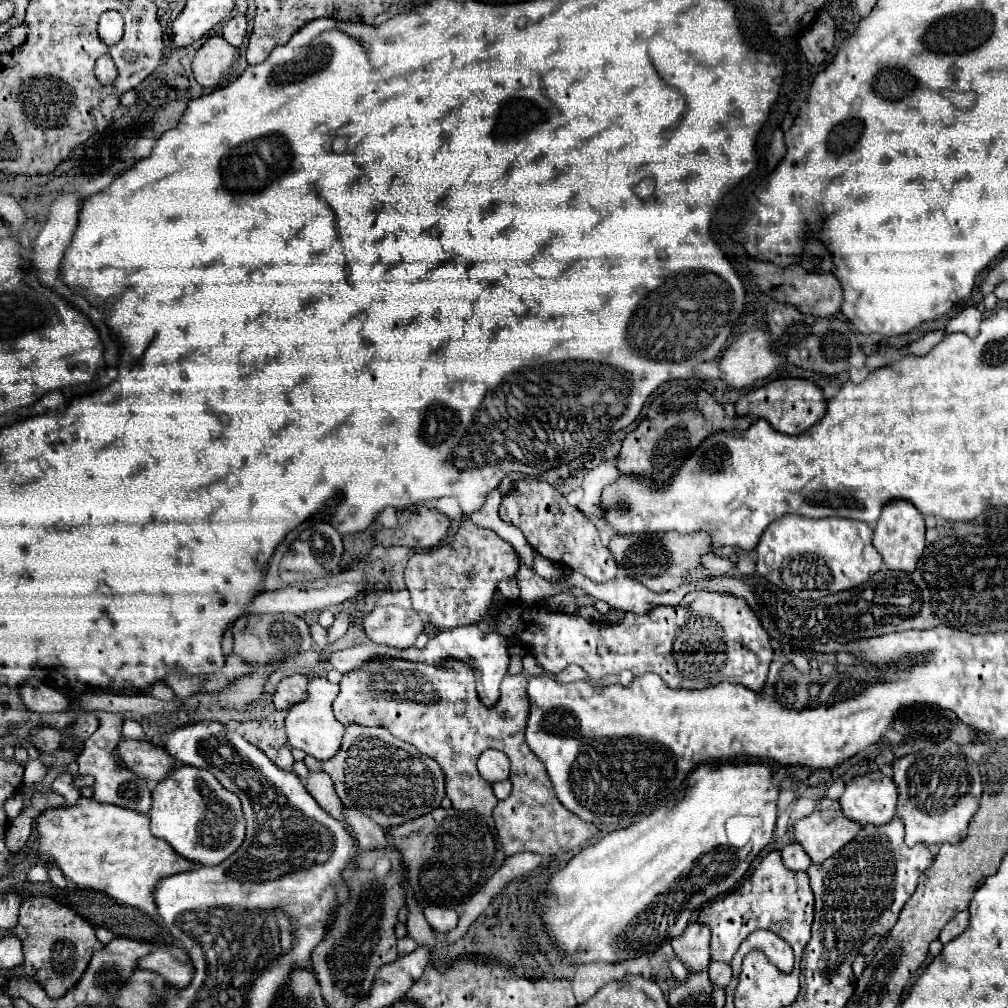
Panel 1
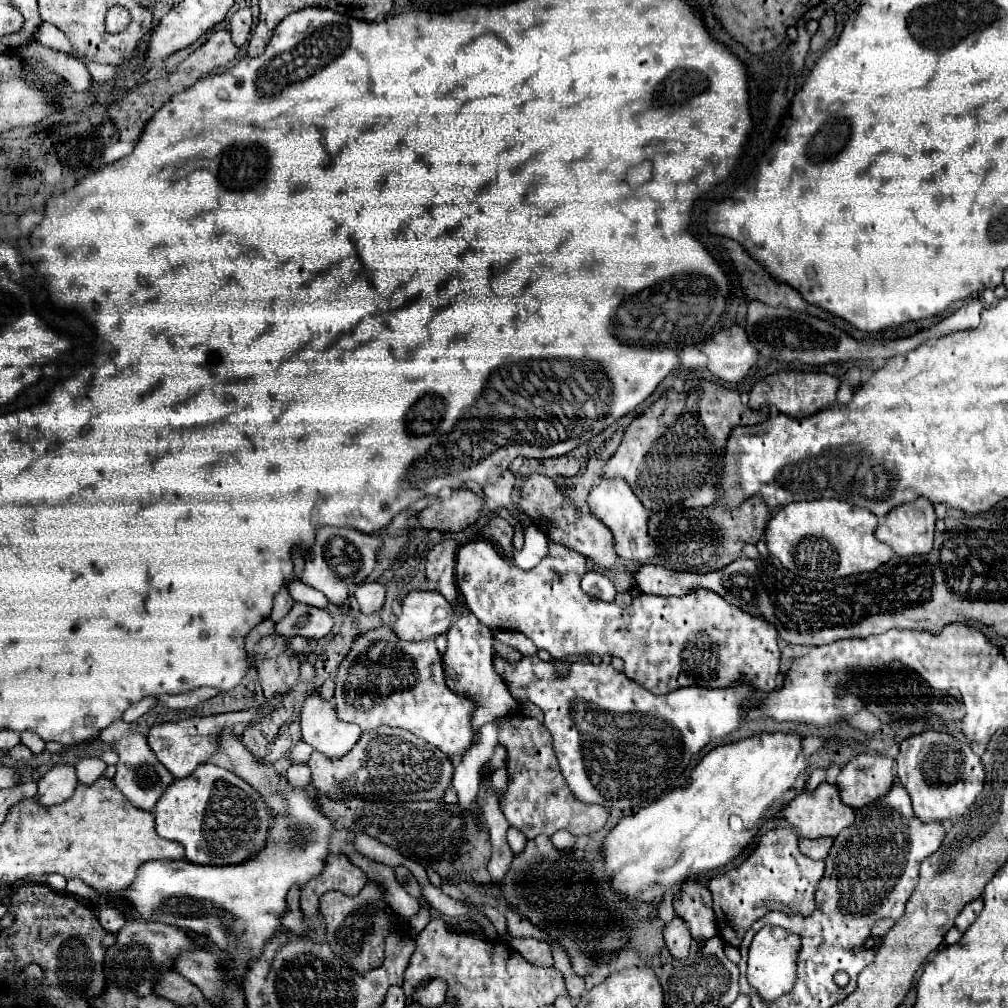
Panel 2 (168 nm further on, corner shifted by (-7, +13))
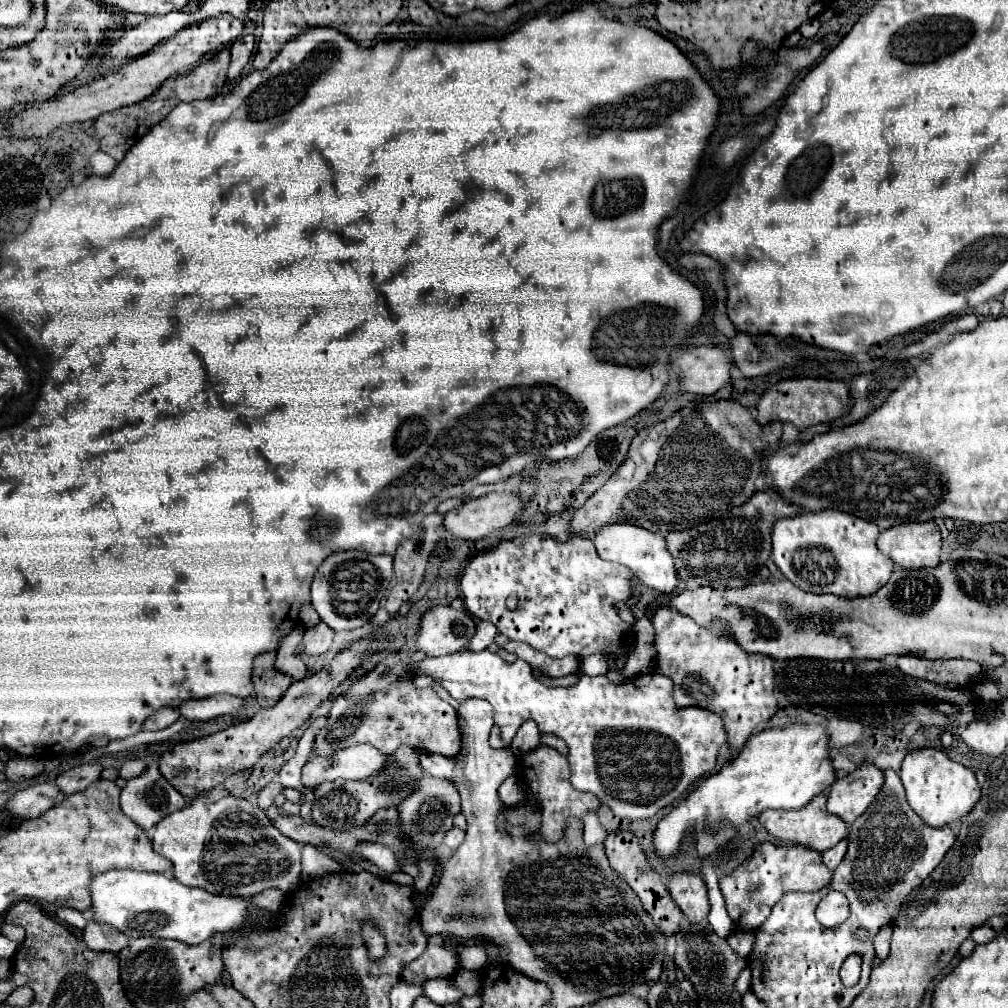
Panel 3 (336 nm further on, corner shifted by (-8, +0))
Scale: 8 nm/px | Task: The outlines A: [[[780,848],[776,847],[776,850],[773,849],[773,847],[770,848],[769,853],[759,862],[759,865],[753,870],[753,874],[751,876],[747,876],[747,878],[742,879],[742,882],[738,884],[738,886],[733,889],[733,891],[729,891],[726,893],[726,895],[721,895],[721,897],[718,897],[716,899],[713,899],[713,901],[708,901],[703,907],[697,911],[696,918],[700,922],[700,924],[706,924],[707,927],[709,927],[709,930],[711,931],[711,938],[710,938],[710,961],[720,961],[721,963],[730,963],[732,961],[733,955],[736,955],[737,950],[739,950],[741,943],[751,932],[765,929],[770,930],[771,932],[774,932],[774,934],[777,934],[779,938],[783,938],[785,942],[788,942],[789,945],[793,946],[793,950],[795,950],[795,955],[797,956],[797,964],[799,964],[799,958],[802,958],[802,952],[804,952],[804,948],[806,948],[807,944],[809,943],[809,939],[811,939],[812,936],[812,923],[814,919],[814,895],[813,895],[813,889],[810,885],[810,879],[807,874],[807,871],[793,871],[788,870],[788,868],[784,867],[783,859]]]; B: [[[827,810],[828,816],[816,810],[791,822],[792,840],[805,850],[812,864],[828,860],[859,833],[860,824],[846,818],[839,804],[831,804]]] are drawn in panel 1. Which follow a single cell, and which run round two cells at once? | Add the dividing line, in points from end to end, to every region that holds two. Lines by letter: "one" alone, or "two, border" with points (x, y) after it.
A: one
B: one

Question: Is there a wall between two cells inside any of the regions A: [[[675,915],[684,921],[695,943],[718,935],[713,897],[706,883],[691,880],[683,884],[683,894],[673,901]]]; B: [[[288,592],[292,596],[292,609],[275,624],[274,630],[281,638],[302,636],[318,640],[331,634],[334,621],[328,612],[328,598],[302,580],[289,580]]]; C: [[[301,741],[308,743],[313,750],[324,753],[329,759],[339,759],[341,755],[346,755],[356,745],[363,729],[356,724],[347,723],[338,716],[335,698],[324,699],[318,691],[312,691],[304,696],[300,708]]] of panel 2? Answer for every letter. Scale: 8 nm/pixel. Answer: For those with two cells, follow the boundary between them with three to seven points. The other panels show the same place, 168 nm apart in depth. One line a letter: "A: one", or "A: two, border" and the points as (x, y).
A: one
B: two, border (295, 602), (311, 605), (327, 608)
C: one

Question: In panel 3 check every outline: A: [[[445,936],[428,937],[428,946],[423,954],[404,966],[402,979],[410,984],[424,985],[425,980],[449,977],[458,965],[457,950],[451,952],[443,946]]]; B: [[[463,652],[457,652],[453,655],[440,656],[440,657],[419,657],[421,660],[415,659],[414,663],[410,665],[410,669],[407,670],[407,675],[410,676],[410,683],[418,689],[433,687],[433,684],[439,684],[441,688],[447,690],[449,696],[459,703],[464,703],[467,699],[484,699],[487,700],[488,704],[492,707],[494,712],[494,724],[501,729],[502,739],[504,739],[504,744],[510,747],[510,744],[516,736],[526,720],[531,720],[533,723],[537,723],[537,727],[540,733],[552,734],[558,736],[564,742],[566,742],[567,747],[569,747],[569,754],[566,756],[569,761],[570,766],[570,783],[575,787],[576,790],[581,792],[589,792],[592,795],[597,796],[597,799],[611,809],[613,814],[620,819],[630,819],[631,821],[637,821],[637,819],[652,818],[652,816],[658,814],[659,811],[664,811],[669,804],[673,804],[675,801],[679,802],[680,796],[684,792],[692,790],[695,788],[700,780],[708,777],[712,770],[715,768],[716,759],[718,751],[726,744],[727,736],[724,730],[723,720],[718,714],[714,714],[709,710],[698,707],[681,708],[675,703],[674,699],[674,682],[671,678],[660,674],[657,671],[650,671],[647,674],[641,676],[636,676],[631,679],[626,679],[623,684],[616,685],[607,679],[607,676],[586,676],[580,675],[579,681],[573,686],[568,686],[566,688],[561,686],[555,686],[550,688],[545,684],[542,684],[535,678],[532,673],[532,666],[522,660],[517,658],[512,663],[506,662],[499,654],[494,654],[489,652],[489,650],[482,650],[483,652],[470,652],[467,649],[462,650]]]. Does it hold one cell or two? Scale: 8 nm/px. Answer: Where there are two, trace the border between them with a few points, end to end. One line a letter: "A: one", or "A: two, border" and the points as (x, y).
A: one
B: one

